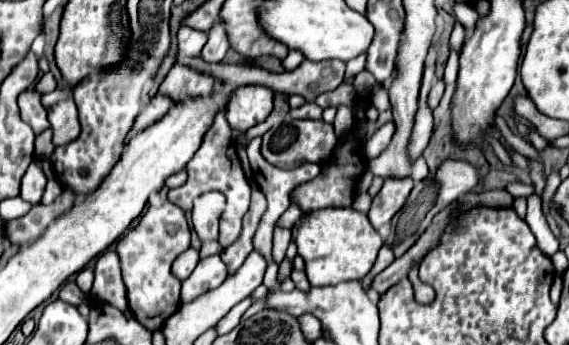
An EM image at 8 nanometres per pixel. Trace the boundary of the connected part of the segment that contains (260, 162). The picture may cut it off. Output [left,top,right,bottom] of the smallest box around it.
[247,136,321,292]

